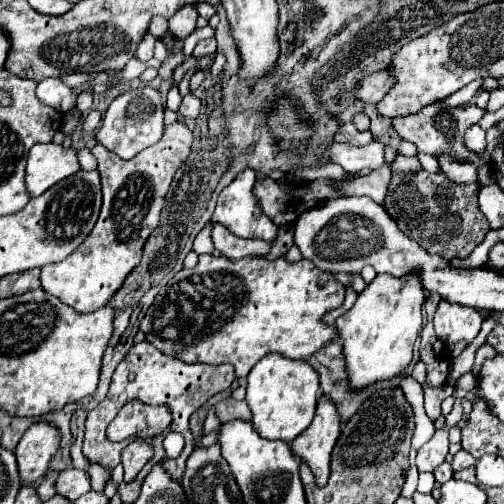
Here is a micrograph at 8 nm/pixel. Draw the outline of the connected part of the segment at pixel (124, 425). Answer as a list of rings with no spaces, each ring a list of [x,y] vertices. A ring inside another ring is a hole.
[[[137,400],[127,402],[107,428],[107,438],[113,442],[129,438],[153,438],[165,432],[171,424],[167,406],[147,406]]]

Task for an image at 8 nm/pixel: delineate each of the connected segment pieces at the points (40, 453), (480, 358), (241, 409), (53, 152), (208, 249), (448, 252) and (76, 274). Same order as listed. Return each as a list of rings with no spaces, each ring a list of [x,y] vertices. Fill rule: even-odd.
[[[47,422],[33,424],[15,448],[19,478],[23,484],[35,482],[47,474],[53,454],[59,450],[59,432]]]
[[[483,344],[483,346],[479,346],[477,348],[477,352],[475,352],[475,368],[481,368],[481,362],[485,362],[487,358],[493,358],[497,352],[495,352],[495,348],[491,346],[491,344]]]
[[[231,396],[215,404],[215,414],[221,422],[229,422],[229,420],[235,420],[235,418],[251,420],[251,410],[249,410],[247,402],[245,400],[241,400],[241,402],[233,400]]]
[[[35,144],[29,150],[25,180],[27,194],[31,198],[43,194],[47,188],[57,184],[59,180],[79,172],[77,152],[73,148],[63,148],[61,144]]]
[[[208,223],[196,236],[193,242],[193,250],[198,254],[211,254],[214,250],[214,244],[211,239],[212,223]]]
[[[393,172],[383,208],[409,238],[417,240],[429,254],[441,254],[447,260],[467,258],[475,246],[485,240],[489,222],[483,218],[479,204],[479,184],[455,184],[443,172],[403,174]]]
[[[181,122],[167,126],[163,138],[155,146],[139,152],[131,160],[121,160],[117,154],[111,154],[107,148],[97,144],[91,152],[99,162],[103,184],[103,206],[99,220],[91,234],[83,240],[83,246],[79,246],[71,258],[41,270],[41,288],[81,314],[95,312],[105,306],[119,290],[127,274],[139,264],[143,244],[159,224],[165,194],[177,168],[187,160],[191,144],[193,134]]]

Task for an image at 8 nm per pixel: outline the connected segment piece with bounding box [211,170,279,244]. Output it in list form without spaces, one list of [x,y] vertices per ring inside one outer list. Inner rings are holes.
[[[245,170],[241,172],[217,198],[217,208],[211,216],[213,224],[221,224],[225,226],[231,234],[239,236],[239,238],[257,238],[257,240],[265,240],[269,244],[273,244],[273,240],[277,238],[277,226],[259,210],[257,198],[253,196],[253,184],[255,184],[255,172],[253,170]]]

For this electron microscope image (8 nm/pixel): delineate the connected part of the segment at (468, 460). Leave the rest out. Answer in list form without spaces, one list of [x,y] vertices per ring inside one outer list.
[[[459,450],[459,452],[455,454],[453,462],[451,462],[451,468],[453,468],[453,472],[459,472],[459,470],[463,470],[463,468],[467,468],[467,466],[473,466],[473,464],[475,464],[475,458],[473,458],[469,452]]]

